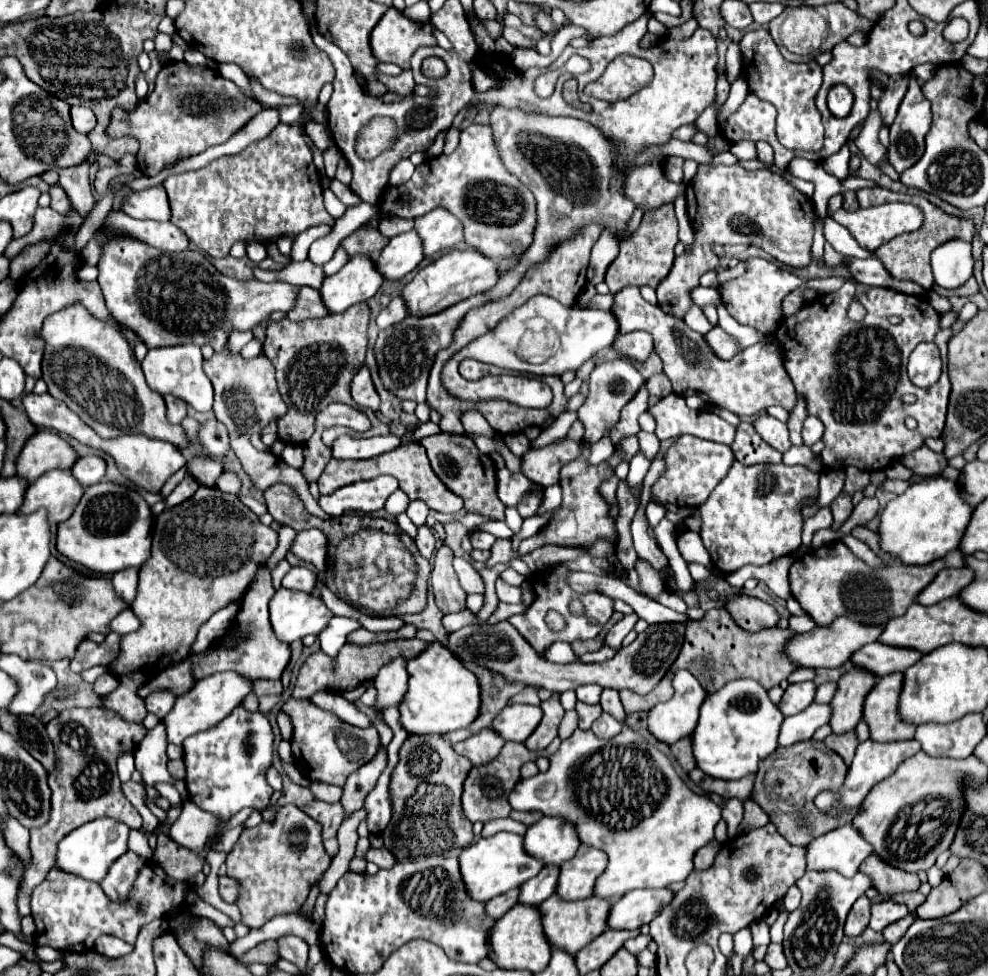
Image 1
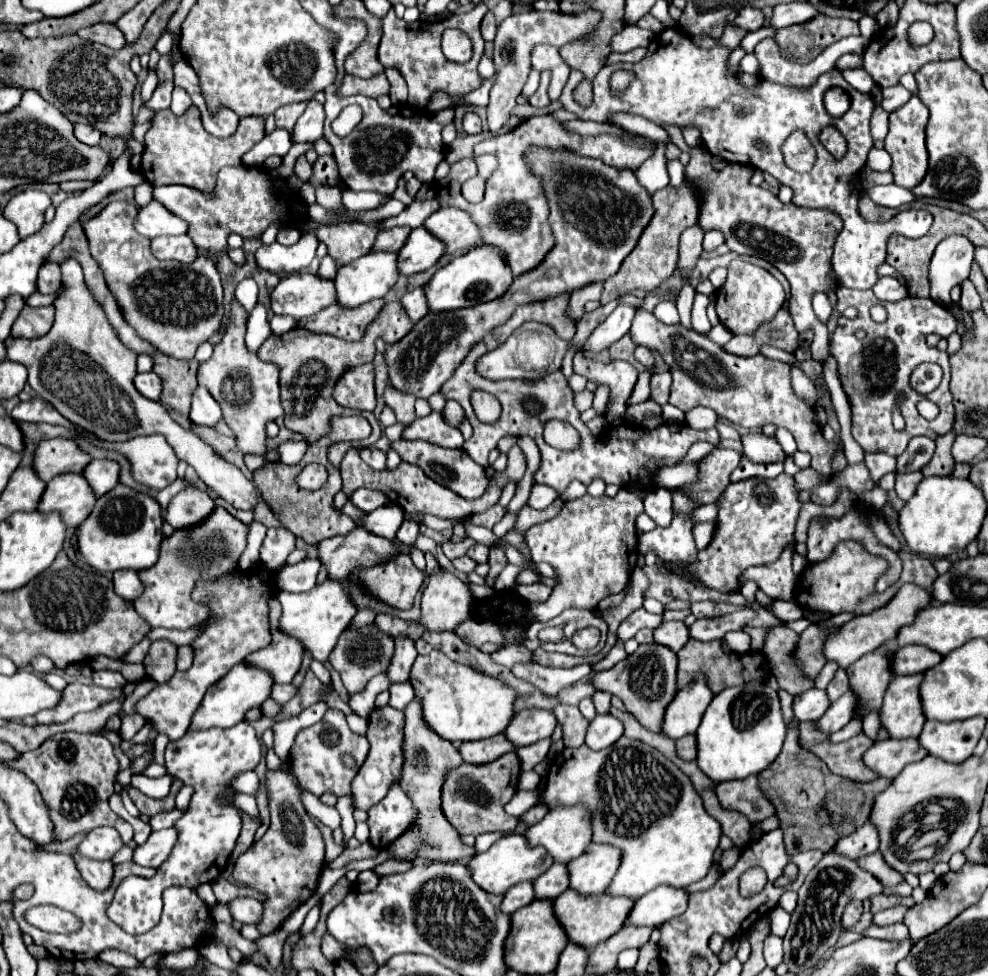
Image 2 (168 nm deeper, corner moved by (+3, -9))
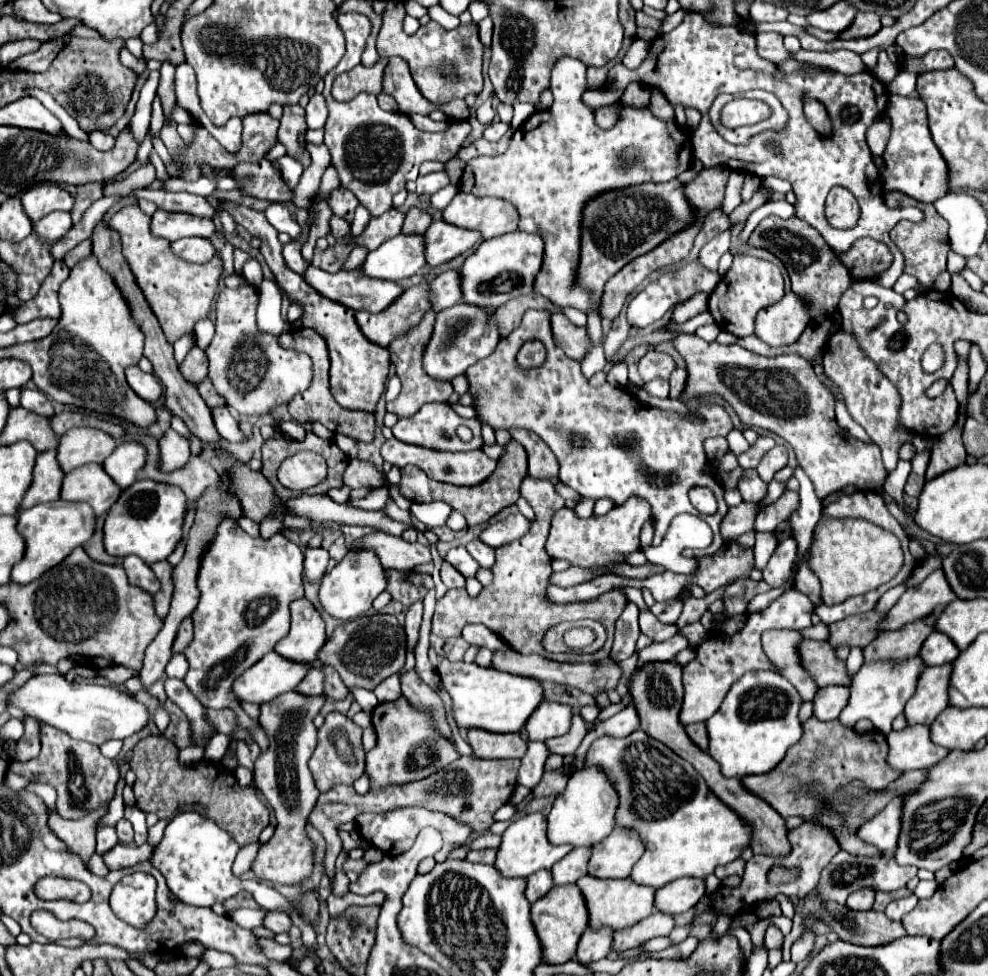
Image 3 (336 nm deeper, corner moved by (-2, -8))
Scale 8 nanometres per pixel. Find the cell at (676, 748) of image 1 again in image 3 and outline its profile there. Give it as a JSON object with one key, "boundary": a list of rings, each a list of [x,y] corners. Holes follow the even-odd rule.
{"boundary":[[[701,721],[701,723],[693,723],[693,725],[687,725],[685,731],[687,731],[687,735],[691,737],[691,741],[693,741],[697,747],[701,747],[703,751],[707,751],[709,737],[707,737],[707,727],[705,727],[703,721]]]}

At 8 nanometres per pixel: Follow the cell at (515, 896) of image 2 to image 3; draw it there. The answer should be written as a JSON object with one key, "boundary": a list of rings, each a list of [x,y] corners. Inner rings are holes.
{"boundary":[[[537,871],[533,875],[529,875],[527,879],[527,899],[529,903],[535,903],[537,899],[541,899],[549,889],[553,887],[553,877],[551,877],[551,871]]]}

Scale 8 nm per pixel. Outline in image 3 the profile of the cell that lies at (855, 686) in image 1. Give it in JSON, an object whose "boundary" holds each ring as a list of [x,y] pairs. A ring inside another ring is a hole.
{"boundary":[[[935,613],[925,619],[907,623],[903,629],[883,631],[873,643],[863,649],[865,661],[915,657],[923,645],[923,639],[933,631],[933,619],[937,619]]]}

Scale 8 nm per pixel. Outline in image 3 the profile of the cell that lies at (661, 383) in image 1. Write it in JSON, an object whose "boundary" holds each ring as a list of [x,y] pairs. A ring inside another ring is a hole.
{"boundary":[[[675,369],[671,373],[671,395],[669,395],[671,399],[677,399],[683,393],[683,389],[685,389],[685,377],[687,377],[685,369]]]}

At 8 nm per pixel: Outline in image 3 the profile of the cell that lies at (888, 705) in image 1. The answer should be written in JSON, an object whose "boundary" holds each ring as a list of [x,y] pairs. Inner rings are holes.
{"boundary":[[[951,663],[923,669],[917,693],[907,701],[903,711],[909,725],[915,723],[931,725],[937,719],[937,715],[949,705],[947,703],[949,679],[951,679]]]}

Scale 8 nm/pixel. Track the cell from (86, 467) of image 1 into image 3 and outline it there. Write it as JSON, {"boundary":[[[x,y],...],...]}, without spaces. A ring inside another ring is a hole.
{"boundary":[[[137,441],[121,443],[103,463],[105,471],[113,477],[119,487],[131,487],[137,479],[137,473],[143,469],[147,459],[147,451]]]}

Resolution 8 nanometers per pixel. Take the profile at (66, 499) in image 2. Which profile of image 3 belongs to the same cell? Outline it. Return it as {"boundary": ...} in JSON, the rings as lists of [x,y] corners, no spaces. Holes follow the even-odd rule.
{"boundary":[[[87,463],[65,475],[61,499],[65,501],[85,501],[93,507],[95,515],[103,515],[119,499],[121,487],[105,473],[103,465]]]}

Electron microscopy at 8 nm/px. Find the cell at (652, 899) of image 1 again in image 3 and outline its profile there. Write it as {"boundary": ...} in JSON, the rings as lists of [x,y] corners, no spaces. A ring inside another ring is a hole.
{"boundary":[[[675,879],[665,887],[657,889],[655,907],[663,913],[685,913],[699,903],[705,895],[705,881],[703,879]]]}

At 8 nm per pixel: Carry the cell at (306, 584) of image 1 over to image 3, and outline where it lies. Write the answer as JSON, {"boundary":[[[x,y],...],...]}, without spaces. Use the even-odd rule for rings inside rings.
{"boundary":[[[321,547],[305,551],[305,573],[311,581],[319,581],[325,575],[329,563],[329,553]]]}

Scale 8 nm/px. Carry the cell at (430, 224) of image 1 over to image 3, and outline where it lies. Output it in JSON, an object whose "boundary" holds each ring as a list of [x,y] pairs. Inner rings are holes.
{"boundary":[[[459,191],[453,197],[453,201],[443,209],[443,219],[457,227],[477,229],[483,233],[483,239],[491,239],[497,235],[517,231],[517,209],[511,203],[505,203],[503,199],[493,199],[493,197],[475,197],[463,191]]]}

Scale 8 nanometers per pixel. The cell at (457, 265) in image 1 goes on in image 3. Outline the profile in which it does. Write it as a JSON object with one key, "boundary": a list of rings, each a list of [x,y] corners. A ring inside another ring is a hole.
{"boundary":[[[505,233],[487,241],[481,241],[477,251],[469,255],[461,267],[461,287],[463,299],[471,305],[483,307],[501,307],[509,299],[517,295],[527,295],[533,291],[533,279],[537,275],[537,267],[541,267],[545,243],[541,235],[533,233]]]}

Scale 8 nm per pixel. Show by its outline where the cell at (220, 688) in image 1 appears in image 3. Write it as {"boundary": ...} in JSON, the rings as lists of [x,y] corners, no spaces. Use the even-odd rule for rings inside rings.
{"boundary":[[[271,651],[259,663],[249,667],[249,671],[235,679],[233,693],[237,695],[237,699],[261,705],[281,693],[293,691],[297,683],[301,683],[301,679],[309,673],[309,669],[309,663],[289,661]]]}

